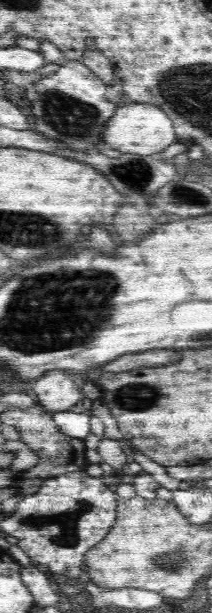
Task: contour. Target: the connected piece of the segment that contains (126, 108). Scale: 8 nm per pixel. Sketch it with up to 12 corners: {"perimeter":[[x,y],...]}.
{"perimeter":[[118,105],[102,139],[120,153],[155,155],[176,143],[157,105]]}

